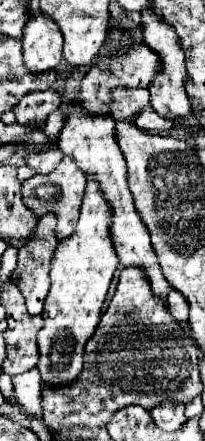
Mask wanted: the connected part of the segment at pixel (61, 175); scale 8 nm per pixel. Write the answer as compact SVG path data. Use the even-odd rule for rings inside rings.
M64 160L58 164L58 168L48 174L48 176L34 176L22 184L22 196L26 206L36 216L42 216L46 212L58 214L58 226L56 226L56 236L62 240L74 232L74 226L78 222L78 212L84 196L84 186L86 186L86 174L74 166L74 160ZM42 184L54 184L60 190L58 198L50 200L38 200L34 196L34 190Z

